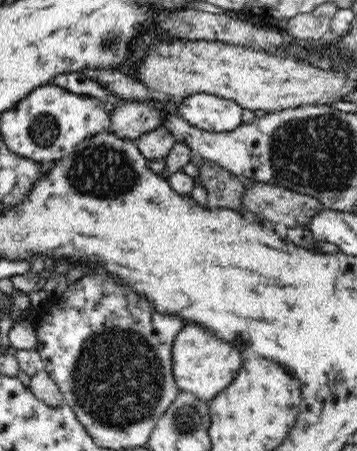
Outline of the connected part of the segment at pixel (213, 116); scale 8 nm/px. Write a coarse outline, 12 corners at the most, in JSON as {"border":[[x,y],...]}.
{"border":[[209,93],[174,109],[192,127],[218,133],[242,125],[243,107]]}

